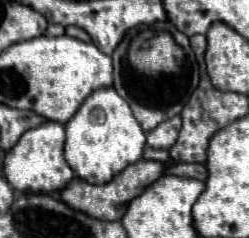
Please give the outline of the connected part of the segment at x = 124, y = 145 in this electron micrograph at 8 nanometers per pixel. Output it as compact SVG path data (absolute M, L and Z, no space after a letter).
M96 89L66 123L64 155L72 171L94 185L112 181L128 165L142 159L146 147L146 135L140 123L134 119L130 105L112 89Z

